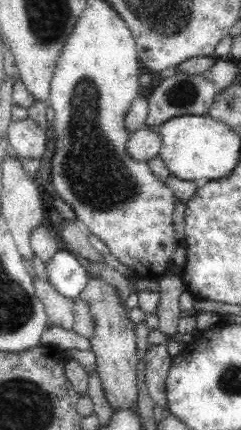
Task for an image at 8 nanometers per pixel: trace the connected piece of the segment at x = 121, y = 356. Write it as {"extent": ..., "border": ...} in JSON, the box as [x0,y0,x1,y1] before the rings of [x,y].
{"extent":[79,275,137,413],"border":[[[89,275],[89,281],[80,293],[79,299],[87,301],[95,329],[90,337],[92,351],[96,355],[96,365],[101,378],[105,397],[114,411],[128,409],[135,413],[137,407],[137,341],[135,340],[135,324],[127,316],[128,308],[121,304],[117,290],[98,279],[97,275]]]}

